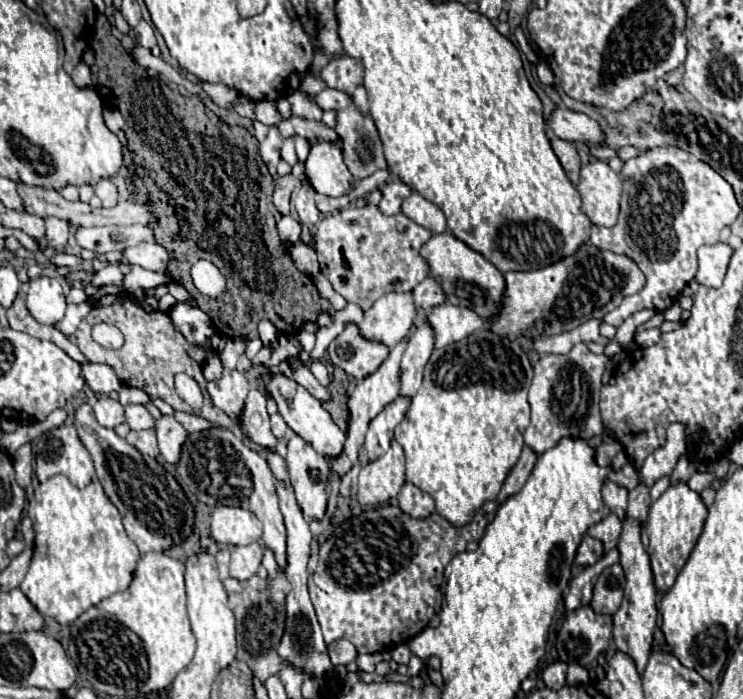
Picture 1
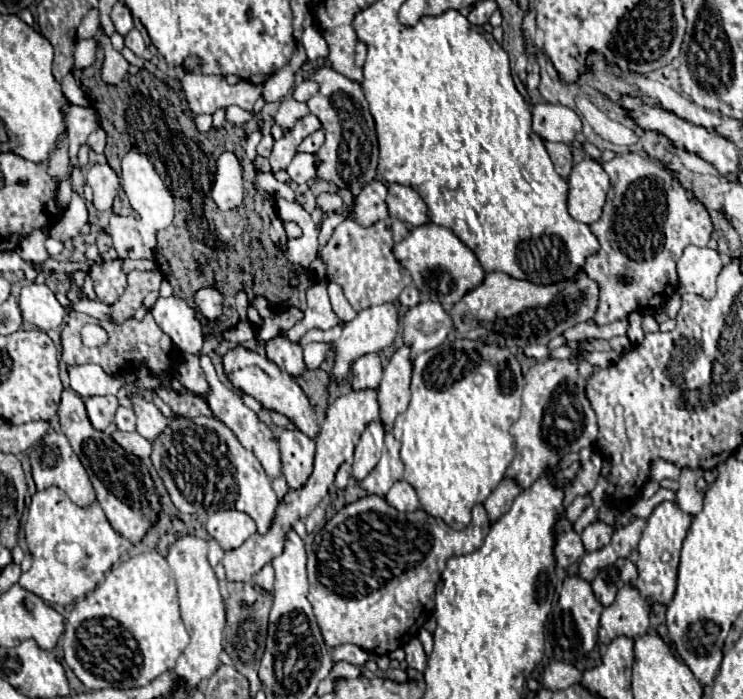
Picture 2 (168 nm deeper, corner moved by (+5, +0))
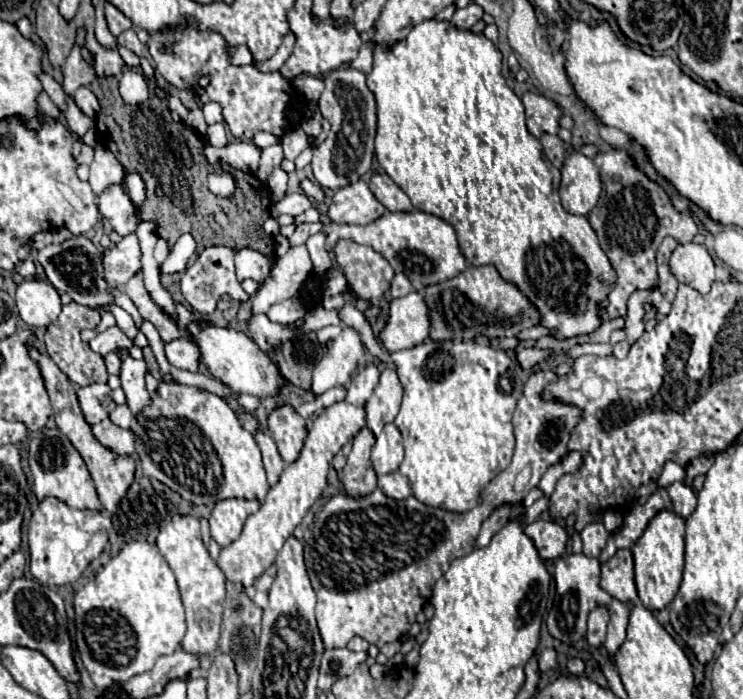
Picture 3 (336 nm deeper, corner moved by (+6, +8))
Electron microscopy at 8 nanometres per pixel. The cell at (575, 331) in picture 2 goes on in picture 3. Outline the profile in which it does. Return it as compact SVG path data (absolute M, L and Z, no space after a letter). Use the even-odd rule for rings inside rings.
M534 326L534 328L528 328L528 330L522 330L518 334L520 340L538 340L542 336L548 336L550 332L554 332L552 328L544 328L544 326Z

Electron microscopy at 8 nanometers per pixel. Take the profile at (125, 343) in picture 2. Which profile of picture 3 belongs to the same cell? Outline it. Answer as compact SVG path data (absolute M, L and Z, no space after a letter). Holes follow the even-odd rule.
M70 302L70 304L62 306L60 316L48 326L46 336L44 336L48 356L78 386L90 386L94 382L106 382L106 378L108 378L104 358L98 352L92 352L92 348L80 340L80 330L82 328L96 328L98 322L100 322L100 312L98 310L76 304L76 302Z

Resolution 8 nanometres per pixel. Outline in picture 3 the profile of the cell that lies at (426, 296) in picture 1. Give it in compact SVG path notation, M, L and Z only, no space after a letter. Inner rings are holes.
M396 274L396 276L394 276L394 280L392 280L392 288L390 288L392 298L406 296L406 294L412 292L412 290L414 290L414 286L412 286L412 282L410 282L404 274Z

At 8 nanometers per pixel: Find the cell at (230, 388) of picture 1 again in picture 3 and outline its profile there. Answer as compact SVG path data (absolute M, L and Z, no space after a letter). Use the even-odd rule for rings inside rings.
M186 334L180 336L174 342L166 344L166 358L174 368L188 370L188 372L198 372L200 364L200 350L194 340L190 340Z

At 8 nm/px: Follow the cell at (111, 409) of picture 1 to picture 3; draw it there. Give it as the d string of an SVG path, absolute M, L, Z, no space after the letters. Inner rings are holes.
M90 384L76 394L88 424L98 424L108 418L108 404L112 402L112 388L108 384Z

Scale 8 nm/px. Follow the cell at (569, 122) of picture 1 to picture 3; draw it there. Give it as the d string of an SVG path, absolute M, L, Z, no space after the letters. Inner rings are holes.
M526 92L522 96L522 102L526 108L526 126L530 134L534 134L536 138L540 138L540 134L544 132L558 134L562 116L562 108L558 106L558 102L532 92Z

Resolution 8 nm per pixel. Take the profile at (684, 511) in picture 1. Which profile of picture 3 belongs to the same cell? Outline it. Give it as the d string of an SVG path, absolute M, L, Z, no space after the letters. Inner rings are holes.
M674 510L658 512L650 524L646 526L644 534L632 546L634 554L634 570L636 570L636 588L642 604L648 610L662 610L666 608L678 592L682 582L682 568L684 568L684 518L678 516Z

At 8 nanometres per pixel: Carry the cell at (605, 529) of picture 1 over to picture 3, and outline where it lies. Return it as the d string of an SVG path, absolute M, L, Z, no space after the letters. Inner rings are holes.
M590 522L584 530L582 530L582 542L584 542L584 554L586 556L598 556L600 550L604 548L606 540L608 540L608 530L604 528L602 522Z

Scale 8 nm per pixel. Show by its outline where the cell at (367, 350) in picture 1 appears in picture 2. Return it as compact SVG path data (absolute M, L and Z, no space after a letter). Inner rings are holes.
M365 354L351 368L351 374L353 374L351 388L353 390L361 390L361 388L375 390L375 388L379 388L381 370L383 370L381 368L381 358L377 354Z

